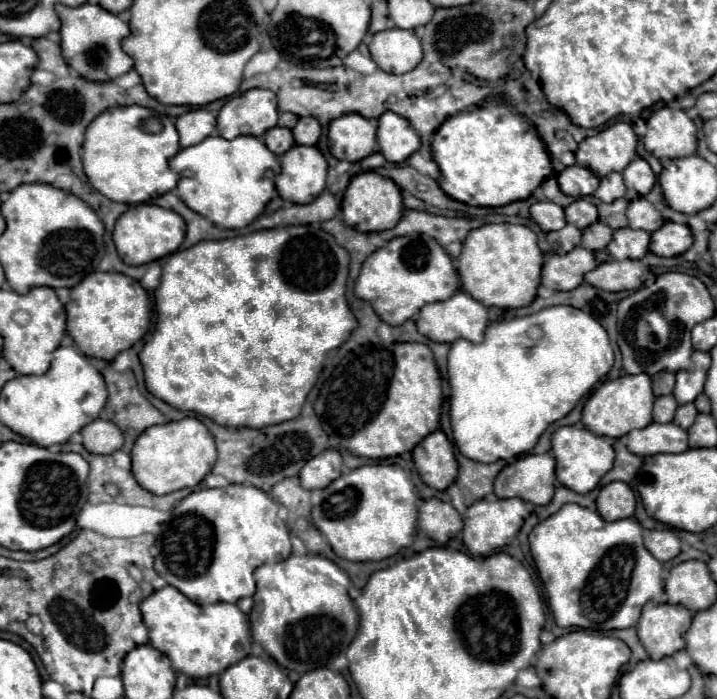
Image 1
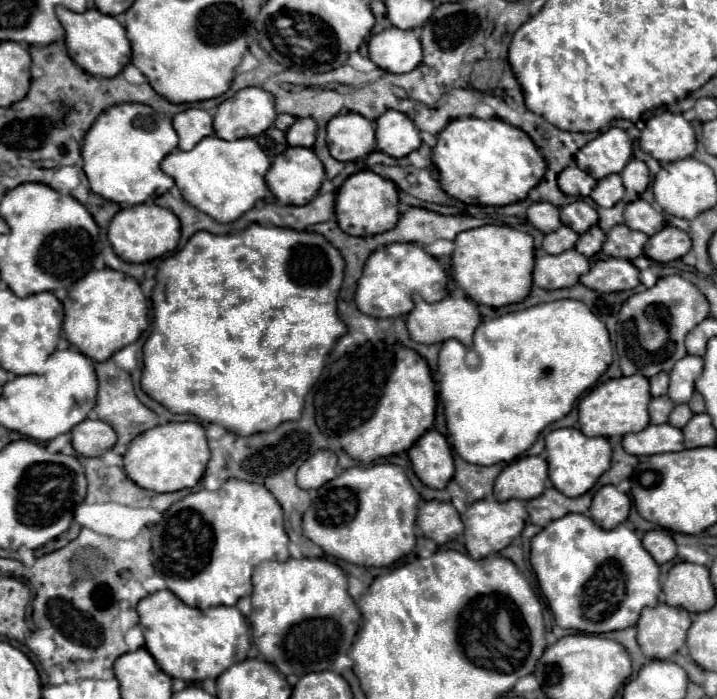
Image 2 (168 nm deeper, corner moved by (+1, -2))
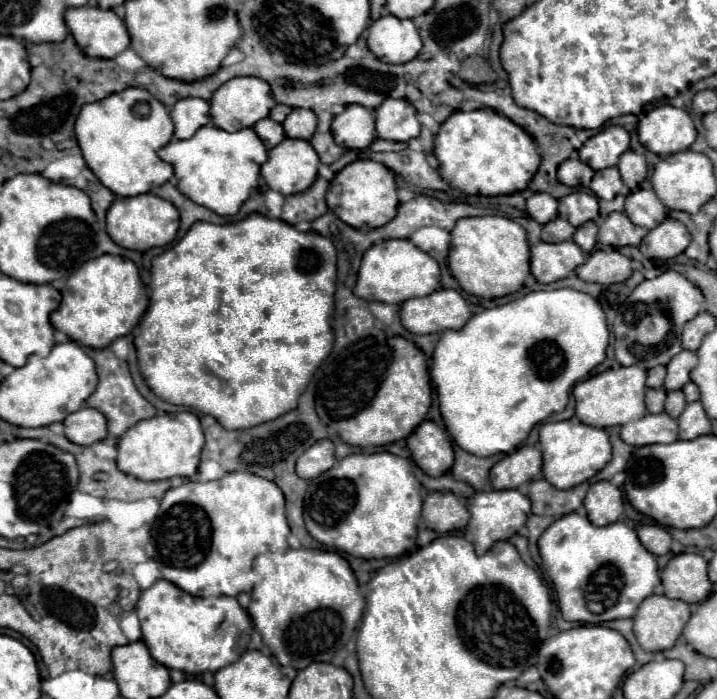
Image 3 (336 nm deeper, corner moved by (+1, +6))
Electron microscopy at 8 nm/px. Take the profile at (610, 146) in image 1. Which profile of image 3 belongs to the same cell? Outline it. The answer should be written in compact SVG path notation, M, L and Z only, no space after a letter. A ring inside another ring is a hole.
M608 126L588 138L580 150L580 160L594 170L616 166L620 156L630 148L630 134L622 126Z

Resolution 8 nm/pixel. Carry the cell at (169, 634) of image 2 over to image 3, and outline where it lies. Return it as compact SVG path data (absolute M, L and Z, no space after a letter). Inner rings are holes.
M158 580L152 588L144 590L136 612L142 624L142 640L150 648L154 660L168 668L182 670L184 674L216 672L238 660L238 656L246 650L246 618L248 642L252 634L252 620L236 598L190 596L168 580Z

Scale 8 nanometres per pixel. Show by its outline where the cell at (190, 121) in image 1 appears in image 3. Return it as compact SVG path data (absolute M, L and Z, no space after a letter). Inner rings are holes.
M184 98L174 104L170 116L176 126L174 136L180 140L186 140L194 136L198 128L210 122L210 104L202 98Z

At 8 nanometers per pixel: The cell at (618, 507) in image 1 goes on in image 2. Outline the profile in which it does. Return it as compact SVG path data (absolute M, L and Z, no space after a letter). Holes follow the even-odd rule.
M602 486L592 500L590 518L604 530L612 530L628 518L630 498L616 486Z

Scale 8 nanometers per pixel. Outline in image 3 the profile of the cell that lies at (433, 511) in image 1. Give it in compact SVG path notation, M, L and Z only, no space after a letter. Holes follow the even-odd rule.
M430 492L424 500L422 520L426 528L438 534L446 534L454 530L464 530L470 514L452 492Z

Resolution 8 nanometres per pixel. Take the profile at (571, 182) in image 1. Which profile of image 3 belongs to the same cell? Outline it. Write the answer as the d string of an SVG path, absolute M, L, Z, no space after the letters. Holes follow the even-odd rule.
M564 160L558 166L558 180L566 186L588 186L594 176L594 170L580 160Z

